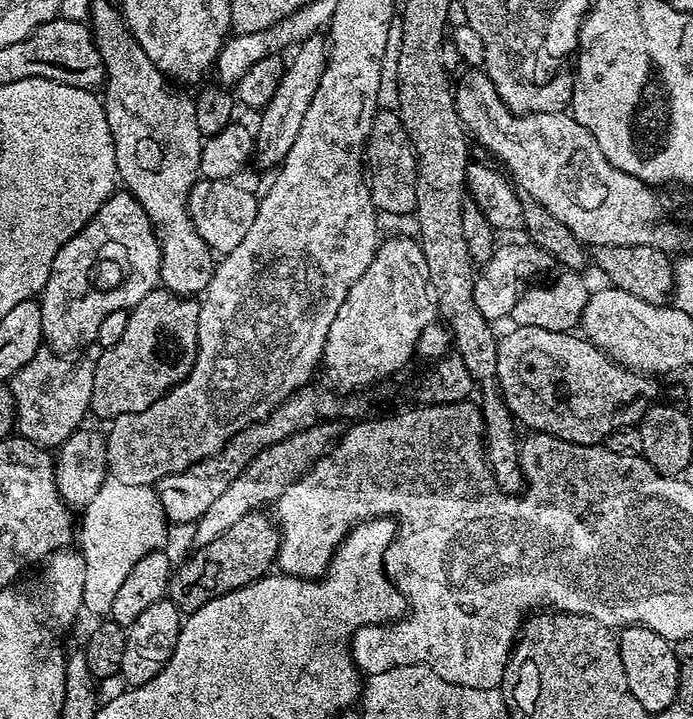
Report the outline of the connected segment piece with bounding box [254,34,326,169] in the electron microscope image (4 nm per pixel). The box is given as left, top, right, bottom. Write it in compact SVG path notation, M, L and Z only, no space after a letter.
M317 34L306 38L295 52L296 57L287 61L282 78L278 82L278 90L274 90L274 96L259 113L260 129L257 127L254 132L254 160L264 168L271 169L280 165L290 146L294 146L298 130L302 130L302 118L306 118L306 109L310 106L314 90L318 88L318 82L322 78L326 59L325 37Z

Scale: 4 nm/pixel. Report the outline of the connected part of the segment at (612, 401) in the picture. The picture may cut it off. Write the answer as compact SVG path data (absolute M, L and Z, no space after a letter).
M516 326L497 339L497 378L501 397L512 415L532 432L545 432L575 444L603 445L613 432L639 425L644 412L654 404L660 388L655 379L623 368L594 347L583 335L538 330L538 326Z

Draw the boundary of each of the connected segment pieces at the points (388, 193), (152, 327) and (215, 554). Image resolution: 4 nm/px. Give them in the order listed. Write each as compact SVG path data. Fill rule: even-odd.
M377 111L365 144L364 160L372 204L377 211L396 216L413 213L416 207L416 154L397 113Z
M158 286L150 294L146 294L142 302L135 304L128 312L126 330L120 341L112 348L103 349L99 353L101 356L94 360L91 415L101 416L105 422L111 422L122 414L141 412L165 392L169 392L174 385L182 383L196 361L199 313L200 305L195 299L176 296L163 286Z
M257 510L246 514L246 518L242 518L242 522L234 522L222 538L214 538L214 542L196 548L193 556L173 571L168 580L167 599L177 604L181 613L197 612L206 606L206 602L269 575L280 549L280 529L275 519L266 513Z

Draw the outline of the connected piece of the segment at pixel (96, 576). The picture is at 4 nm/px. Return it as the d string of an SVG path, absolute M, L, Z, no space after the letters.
M111 478L105 479L81 516L84 517L78 520L78 551L86 562L83 611L104 618L111 613L114 594L118 594L118 586L122 586L126 574L134 570L139 560L165 547L170 524L155 487L126 486L126 482Z

